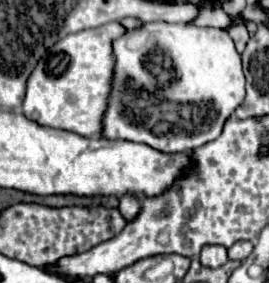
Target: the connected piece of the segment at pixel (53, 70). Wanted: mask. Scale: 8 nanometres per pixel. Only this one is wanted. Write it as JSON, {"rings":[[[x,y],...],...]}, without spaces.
{"rings":[[[106,23],[102,27],[66,35],[54,43],[48,55],[36,63],[28,77],[22,105],[24,115],[44,127],[72,131],[82,137],[98,137],[114,73],[112,41],[124,31],[126,29],[120,23]]]}

